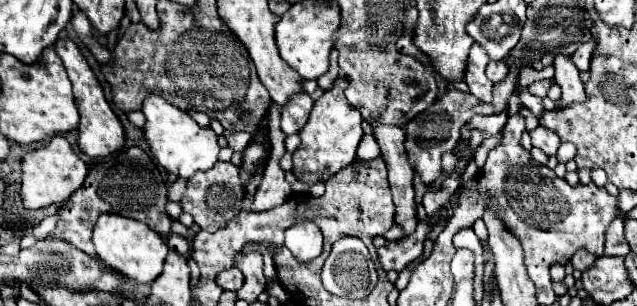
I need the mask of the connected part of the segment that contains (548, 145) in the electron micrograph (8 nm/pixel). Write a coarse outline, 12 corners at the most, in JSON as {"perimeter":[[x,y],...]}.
{"perimeter":[[535,128],[531,134],[535,148],[547,156],[555,156],[561,144],[557,134]]}

